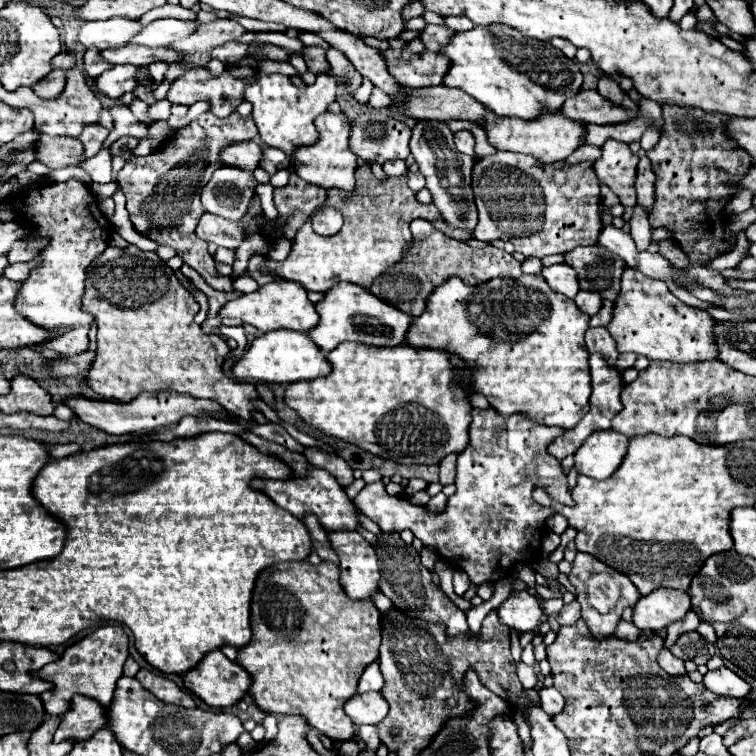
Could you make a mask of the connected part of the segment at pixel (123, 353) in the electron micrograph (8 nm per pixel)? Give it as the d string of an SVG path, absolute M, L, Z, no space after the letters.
M130 246L128 250L106 248L104 254L88 270L82 308L84 312L90 312L98 324L98 348L96 348L98 356L86 376L86 382L94 392L104 396L106 400L130 402L144 390L148 392L172 390L178 394L188 394L192 398L216 400L224 408L222 420L226 422L236 422L236 424L254 422L252 412L256 410L256 406L252 404L252 400L260 398L254 384L238 380L232 382L232 378L226 378L222 366L230 352L228 344L214 334L204 334L202 328L194 322L194 316L200 310L198 302L178 282L174 270L168 268L166 262L162 262L156 252L142 252L136 246Z

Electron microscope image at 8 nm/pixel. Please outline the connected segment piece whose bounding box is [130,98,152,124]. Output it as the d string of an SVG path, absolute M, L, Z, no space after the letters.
M136 98L136 100L132 102L130 110L132 110L132 112L134 112L134 116L136 116L136 118L140 118L142 122L152 124L152 120L148 118L148 104L146 104L146 102L142 102L142 100L138 100L138 98Z

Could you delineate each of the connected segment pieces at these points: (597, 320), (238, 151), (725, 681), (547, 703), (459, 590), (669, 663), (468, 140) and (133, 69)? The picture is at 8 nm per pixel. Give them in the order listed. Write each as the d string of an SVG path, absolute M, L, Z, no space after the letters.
M604 300L602 310L596 316L590 318L590 326L606 326L606 324L610 324L612 310L614 310L614 304L608 304L608 300Z
M254 140L236 142L236 144L226 146L222 150L220 158L226 166L234 166L234 168L242 168L242 170L256 170L262 160L262 148Z
M722 666L718 670L710 670L704 676L704 686L714 694L736 696L736 698L748 696L748 692L750 692L750 686L740 676L736 676L732 670L728 670L726 666Z
M554 686L552 688L542 688L542 690L538 690L538 694L540 694L540 706L544 708L544 712L550 718L556 716L558 712L562 712L564 698L562 698L562 694Z
M455 570L453 574L453 588L458 596L463 596L463 594L468 590L470 586L470 579L468 575L462 570Z
M662 648L660 654L658 654L658 664L662 670L666 670L670 676L678 676L678 674L686 674L686 668L684 668L684 662L678 660L676 656L672 656L670 650Z
M460 130L460 132L454 132L454 142L456 142L456 148L462 152L462 154L474 154L474 136L468 132L468 130Z
M114 66L112 70L100 74L94 80L94 86L104 96L118 100L120 96L132 92L140 84L140 78L136 74L138 74L138 66Z

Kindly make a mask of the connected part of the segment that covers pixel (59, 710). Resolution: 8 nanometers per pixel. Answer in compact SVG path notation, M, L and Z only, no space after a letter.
M102 626L96 632L82 638L80 642L66 648L66 652L58 662L50 662L40 672L36 672L36 676L54 684L52 690L40 694L46 712L50 716L60 716L68 712L70 702L76 694L94 698L100 704L108 706L112 702L116 682L122 676L122 666L126 658L128 658L128 636L122 630L122 626Z

